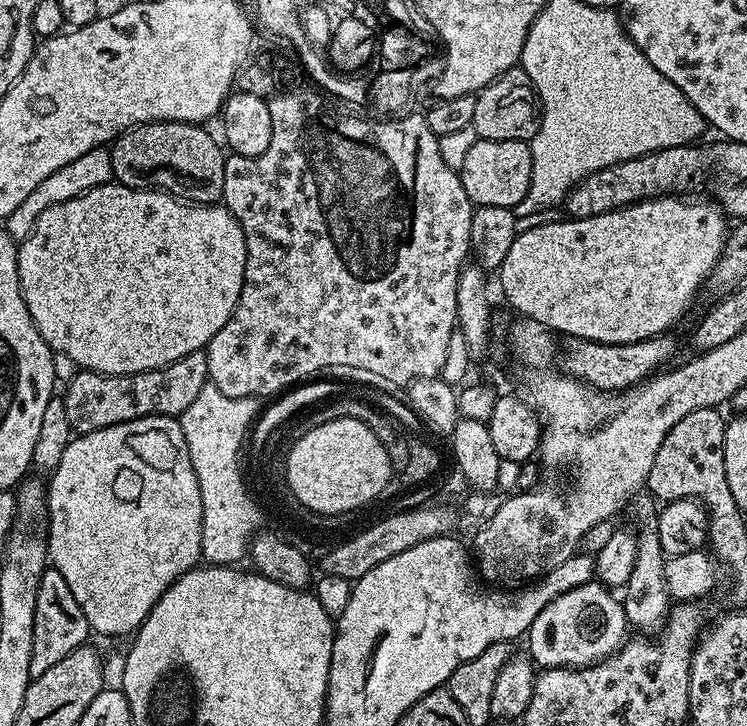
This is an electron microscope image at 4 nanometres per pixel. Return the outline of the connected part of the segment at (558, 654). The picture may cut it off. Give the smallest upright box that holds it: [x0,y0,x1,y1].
[526,582,630,669]

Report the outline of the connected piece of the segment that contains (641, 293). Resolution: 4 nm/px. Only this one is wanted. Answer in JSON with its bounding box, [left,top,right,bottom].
[498,194,730,344]

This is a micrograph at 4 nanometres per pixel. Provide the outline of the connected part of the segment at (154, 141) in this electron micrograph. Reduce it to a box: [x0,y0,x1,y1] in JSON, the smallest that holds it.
[110,120,226,204]

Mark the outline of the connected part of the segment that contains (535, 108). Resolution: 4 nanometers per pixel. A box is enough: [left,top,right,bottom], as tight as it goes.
[471,66,541,142]

